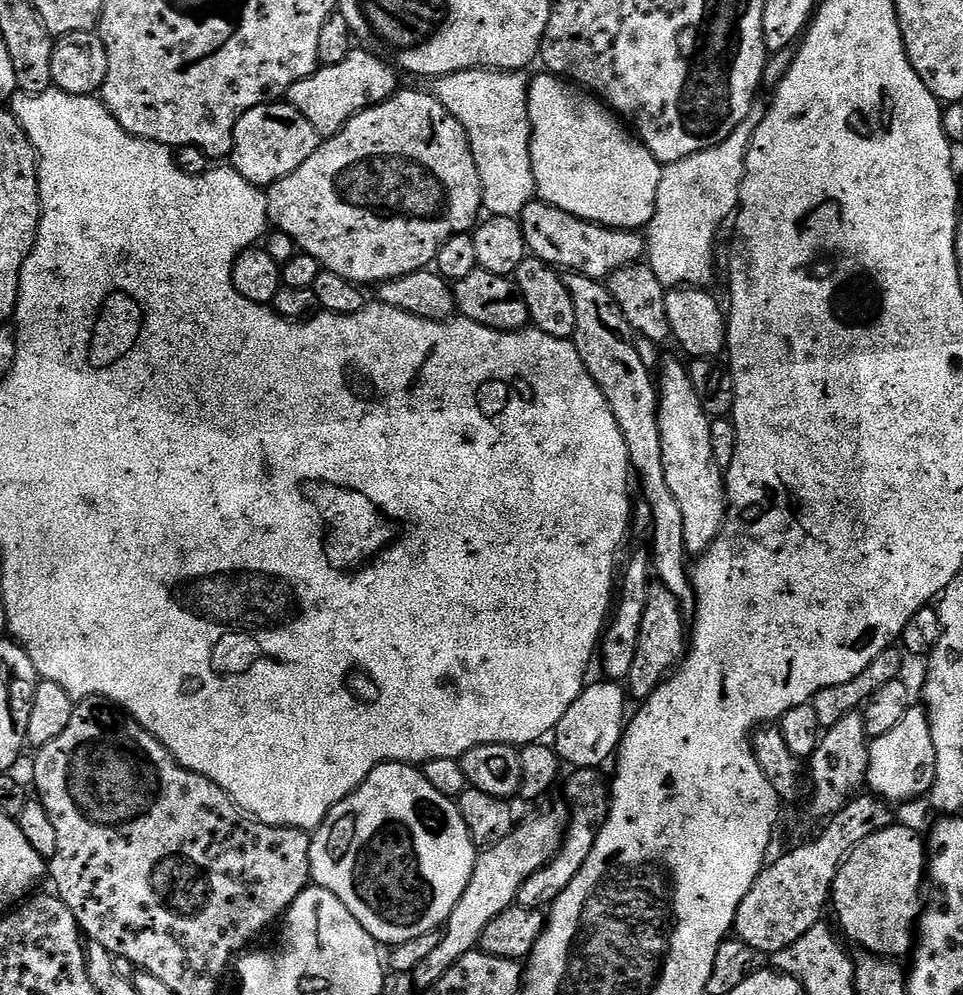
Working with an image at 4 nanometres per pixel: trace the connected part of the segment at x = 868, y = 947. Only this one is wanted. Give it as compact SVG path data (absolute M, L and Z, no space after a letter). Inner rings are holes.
M900 822L893 823L890 828L883 828L880 832L870 834L870 838L866 838L862 843L858 845L856 849L849 852L844 858L843 864L836 871L836 880L832 883L832 895L830 897L831 907L836 907L836 920L840 923L839 931L843 933L845 937L849 936L854 943L860 947L865 953L882 956L885 958L900 958L896 956L907 957L914 948L914 933L918 928L918 921L922 915L922 903L920 904L920 887L926 884L926 844L920 836L912 828L907 828L906 825L900 824Z

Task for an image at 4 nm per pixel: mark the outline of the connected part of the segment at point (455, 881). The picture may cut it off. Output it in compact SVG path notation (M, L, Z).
M389 762L377 766L347 798L334 805L323 824L315 829L310 846L311 883L317 888L330 890L330 894L334 894L340 899L348 907L350 914L354 914L354 918L358 918L361 926L376 939L377 945L395 946L402 942L410 942L410 938L422 938L422 934L430 934L441 926L447 925L449 914L454 910L458 898L462 898L462 894L470 882L477 855L478 849L472 843L470 834L466 830L466 822L462 822L459 803L438 794L438 790L434 790L434 786L430 786L430 782L426 782L424 773L419 767Z

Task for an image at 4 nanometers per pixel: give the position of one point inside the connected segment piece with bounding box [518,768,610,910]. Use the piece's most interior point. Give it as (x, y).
(588, 793)

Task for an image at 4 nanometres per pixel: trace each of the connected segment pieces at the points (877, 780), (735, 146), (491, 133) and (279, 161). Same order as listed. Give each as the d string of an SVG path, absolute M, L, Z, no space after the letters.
M913 706L906 710L898 726L881 736L871 737L868 745L868 774L866 788L871 795L897 806L903 800L927 797L936 777L934 738L930 738L930 722L923 707Z
M767 103L753 104L750 114L746 114L738 130L734 130L734 134L730 134L726 142L710 150L702 150L690 158L682 158L682 162L674 162L661 171L656 213L646 229L646 248L650 253L650 263L654 274L658 274L658 282L662 282L665 290L685 286L704 288L711 282L712 275L716 272L716 235L719 234L720 227L727 220L729 223L733 219L734 213L740 207L740 187L744 177L744 163L748 147L758 126L762 126L762 118L766 118L767 113Z
M491 68L462 70L449 76L438 76L431 81L430 95L466 130L474 162L478 166L478 178L482 182L483 211L488 216L520 217L528 203L537 199L534 170L532 169L532 127L528 113L529 77L523 71L498 72Z
M269 102L246 110L234 126L234 146L230 157L231 167L236 169L246 182L257 186L270 186L276 180L286 178L314 154L322 143L314 122L303 114L298 114L294 106L287 102Z

